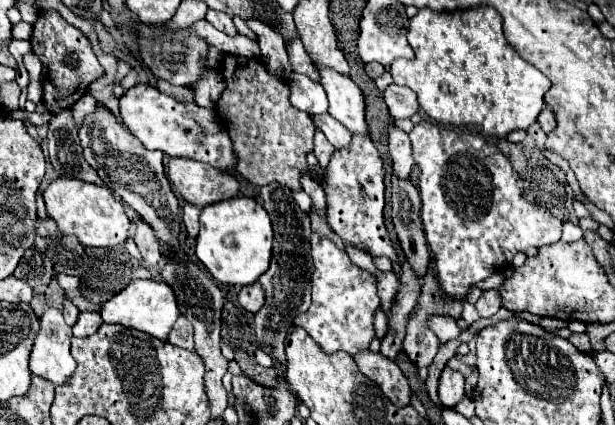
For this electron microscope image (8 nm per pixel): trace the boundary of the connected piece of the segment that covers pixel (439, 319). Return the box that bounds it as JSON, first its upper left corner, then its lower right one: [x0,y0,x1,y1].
[429,316,461,342]

